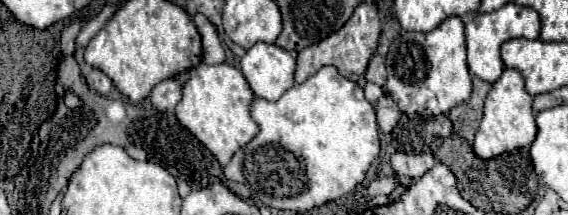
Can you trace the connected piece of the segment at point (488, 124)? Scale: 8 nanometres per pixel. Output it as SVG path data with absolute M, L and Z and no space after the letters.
M505 69L503 75L493 83L493 89L485 99L485 113L473 143L475 155L483 159L491 159L497 157L499 153L507 153L531 145L537 135L537 125L531 105L533 105L533 97L525 91L523 75L517 69Z

